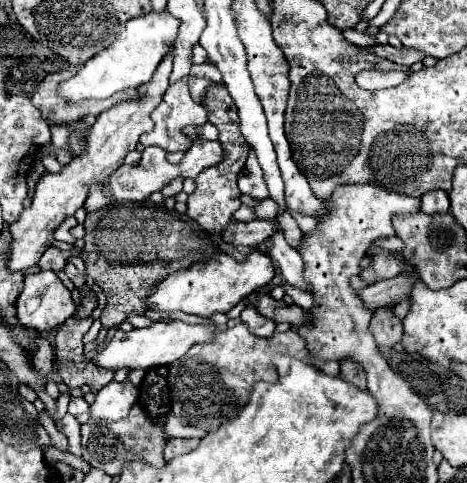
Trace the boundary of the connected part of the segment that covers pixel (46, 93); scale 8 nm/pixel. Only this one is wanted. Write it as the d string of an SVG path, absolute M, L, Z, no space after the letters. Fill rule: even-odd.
M70 67L60 73L46 75L44 81L40 83L40 89L34 93L32 101L34 101L36 109L42 113L42 117L46 117L46 121L50 121L50 123L78 121L86 115L100 115L102 111L110 109L118 101L126 101L126 97L140 97L140 93L136 93L136 89L126 89L106 101L78 101L78 105L70 105L68 101L62 101L62 97L58 97L58 83L70 79L78 69L80 67Z

